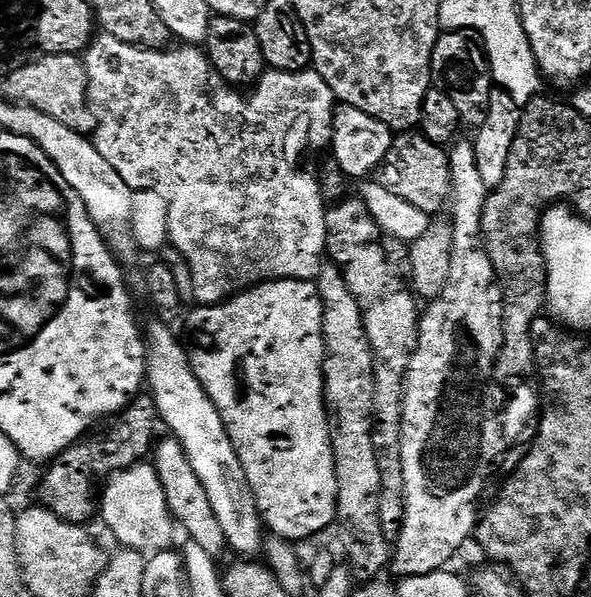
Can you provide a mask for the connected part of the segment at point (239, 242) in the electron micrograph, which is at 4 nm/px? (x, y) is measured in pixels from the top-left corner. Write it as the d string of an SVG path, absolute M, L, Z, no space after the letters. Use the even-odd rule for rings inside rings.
M105 33L99 34L97 37L90 40L85 52L84 62L86 65L86 75L90 79L88 81L87 100L90 105L90 112L94 115L94 129L92 132L92 142L94 148L100 153L100 157L104 157L104 161L108 161L108 165L112 165L112 169L116 169L116 173L120 173L120 177L128 184L130 190L136 191L155 191L166 202L168 209L168 229L170 230L169 242L187 259L187 264L191 267L192 285L195 286L195 300L202 305L213 305L223 302L257 284L268 283L276 279L308 279L311 281L317 280L324 266L324 256L326 255L326 213L328 210L327 204L318 207L318 197L321 191L314 191L314 183L310 180L314 177L309 170L301 171L298 168L298 154L301 153L302 147L306 147L313 141L314 135L322 135L333 132L334 129L334 113L336 110L336 100L332 89L328 85L328 81L324 81L324 77L320 77L320 73L316 73L312 69L304 71L276 71L266 69L262 76L259 77L256 86L249 93L243 94L239 88L230 86L221 79L220 73L210 63L210 59L205 50L199 49L194 45L174 45L169 49L159 49L157 47L137 47L136 45L128 45L124 41L116 41L116 37Z

